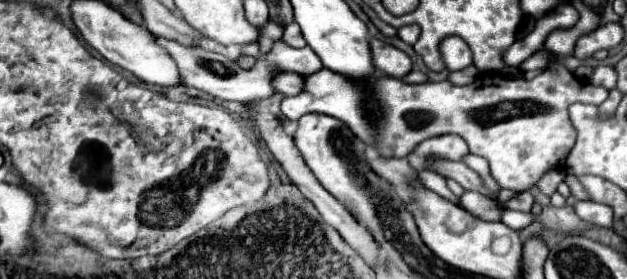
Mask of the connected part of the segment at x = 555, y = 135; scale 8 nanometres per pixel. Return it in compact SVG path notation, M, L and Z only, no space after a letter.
M554 54L542 74L532 80L487 72L479 75L474 84L454 86L452 82L406 84L398 78L378 76L374 96L378 98L382 120L372 128L370 120L364 116L366 90L362 86L326 68L302 78L302 92L282 102L282 114L288 120L298 120L310 112L334 116L348 124L362 142L374 146L388 158L404 158L428 138L458 134L472 154L480 154L490 162L490 174L494 174L498 186L514 192L534 188L540 176L554 170L556 164L570 154L576 130L568 118L568 106L574 102L600 106L608 98L606 88L578 80Z

